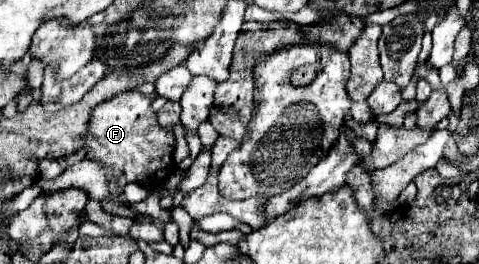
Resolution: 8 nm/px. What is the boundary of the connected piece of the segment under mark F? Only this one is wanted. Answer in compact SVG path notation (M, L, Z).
M127 90L123 94L117 94L115 98L101 102L99 106L95 106L91 118L89 118L89 130L85 134L85 146L81 146L75 152L75 160L95 160L101 162L109 174L107 174L107 182L113 194L121 192L129 182L135 184L147 184L153 188L147 190L155 190L155 186L161 186L171 174L173 174L173 148L175 148L175 136L169 136L165 128L159 126L157 122L157 112L151 108L153 104L153 96L145 96L137 90Z

